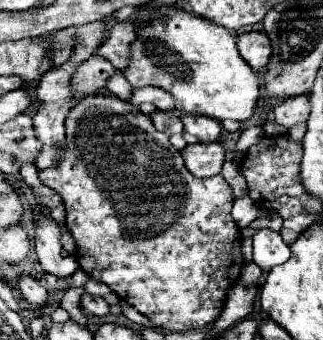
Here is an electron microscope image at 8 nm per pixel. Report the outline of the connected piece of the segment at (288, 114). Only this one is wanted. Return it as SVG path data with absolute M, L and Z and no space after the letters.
M295 96L291 100L285 100L275 108L273 120L285 128L293 128L297 124L307 122L307 98L305 96Z

